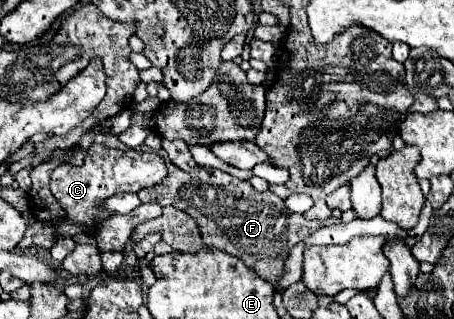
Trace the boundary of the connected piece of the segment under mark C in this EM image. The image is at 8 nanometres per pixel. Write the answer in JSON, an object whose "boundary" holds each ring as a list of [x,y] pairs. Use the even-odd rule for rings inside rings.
{"boundary":[[[91,145],[83,165],[63,163],[51,173],[51,193],[65,209],[67,219],[85,227],[85,233],[95,235],[95,227],[109,219],[113,213],[103,211],[101,205],[119,193],[137,193],[139,189],[157,185],[167,175],[165,161],[157,153],[137,149],[111,149],[105,145]]]}

